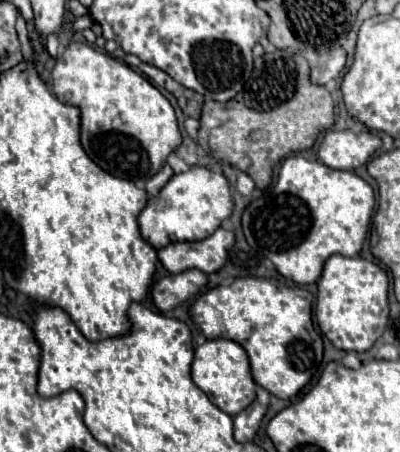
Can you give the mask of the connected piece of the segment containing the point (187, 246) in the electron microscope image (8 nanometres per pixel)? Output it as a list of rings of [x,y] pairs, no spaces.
[[[216,229],[204,241],[174,241],[158,249],[158,259],[170,273],[186,269],[200,269],[204,273],[218,271],[224,261],[228,247],[234,243],[234,233]]]

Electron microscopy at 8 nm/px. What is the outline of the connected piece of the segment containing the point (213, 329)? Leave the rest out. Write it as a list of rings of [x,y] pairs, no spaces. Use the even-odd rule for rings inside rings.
[[[238,277],[232,281],[232,285],[218,285],[198,295],[190,307],[190,317],[206,339],[230,339],[242,345],[248,353],[254,381],[272,395],[290,399],[316,375],[322,363],[322,339],[312,325],[312,299],[314,295],[300,287],[288,287],[282,283],[272,285],[268,279],[260,277]]]

